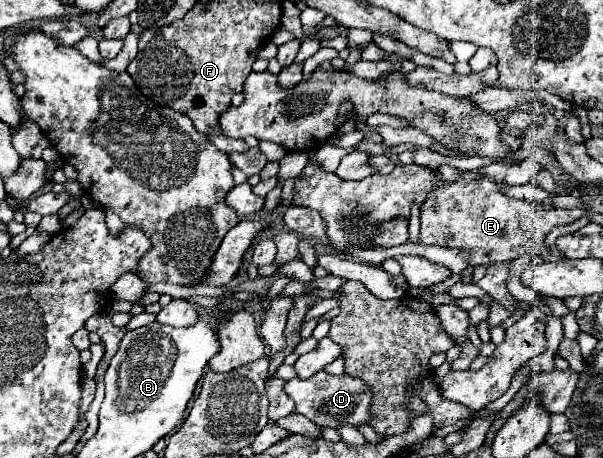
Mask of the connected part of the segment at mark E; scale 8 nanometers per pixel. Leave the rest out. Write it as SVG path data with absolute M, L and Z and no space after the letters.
M477 172L465 174L463 180L449 184L443 182L421 206L421 242L449 248L473 250L471 266L489 262L509 262L521 254L539 254L547 262L561 260L561 252L555 246L545 246L545 236L557 224L571 224L585 216L585 210L545 210L539 202L515 200L501 192L504 182L493 182Z

